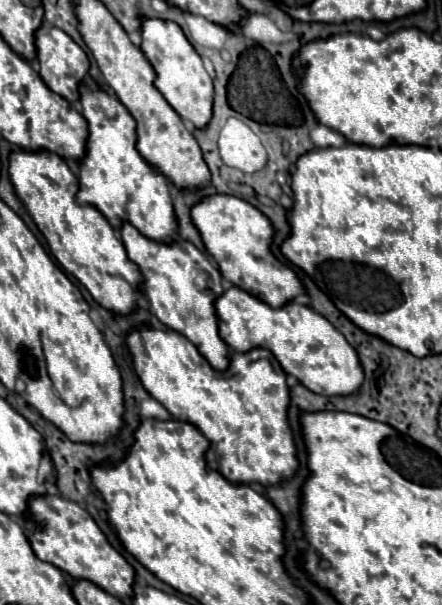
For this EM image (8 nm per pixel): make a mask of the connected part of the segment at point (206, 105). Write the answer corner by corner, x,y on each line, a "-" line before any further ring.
141,16
141,52
151,62
157,78
155,86
165,96
165,100
173,106
173,110
189,120
195,128
203,128
211,118
213,104
213,80
207,74
201,56
195,52
191,42
185,38
179,24
161,18
145,18

